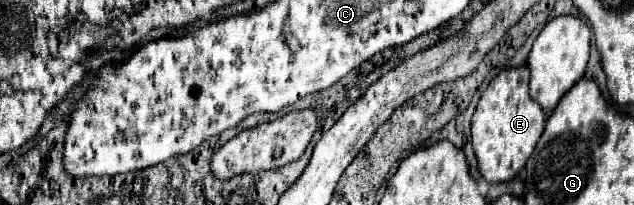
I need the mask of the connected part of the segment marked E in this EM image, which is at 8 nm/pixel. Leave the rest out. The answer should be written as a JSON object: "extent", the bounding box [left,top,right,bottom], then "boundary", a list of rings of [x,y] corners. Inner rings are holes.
{"extent":[472,66,544,182],"boundary":[[[528,66],[502,70],[484,90],[472,116],[472,146],[478,160],[478,170],[486,182],[508,182],[532,156],[538,138],[544,130],[544,112],[528,94]]]}

